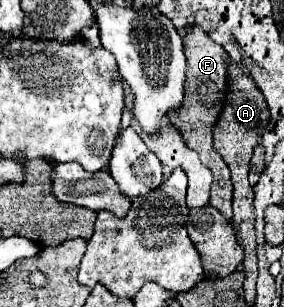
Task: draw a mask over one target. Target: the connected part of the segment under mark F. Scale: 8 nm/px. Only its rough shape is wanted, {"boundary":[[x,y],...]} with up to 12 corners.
{"boundary":[[199,26],[183,40],[185,100],[171,114],[213,172],[211,206],[231,220],[231,178],[213,148],[229,54]]}

